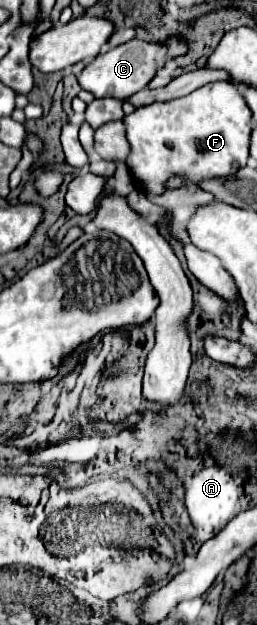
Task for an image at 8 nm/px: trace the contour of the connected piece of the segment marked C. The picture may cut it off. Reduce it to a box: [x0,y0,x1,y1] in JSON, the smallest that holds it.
[78,38,188,98]

